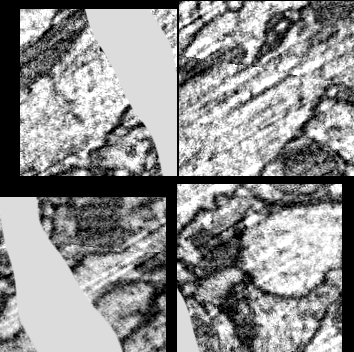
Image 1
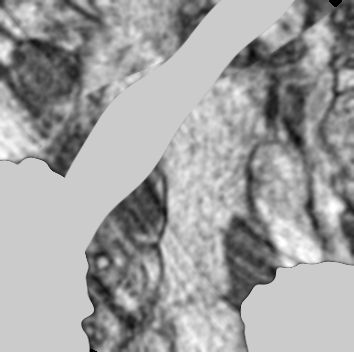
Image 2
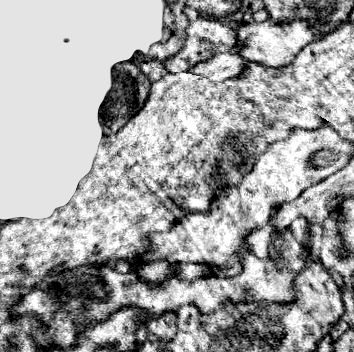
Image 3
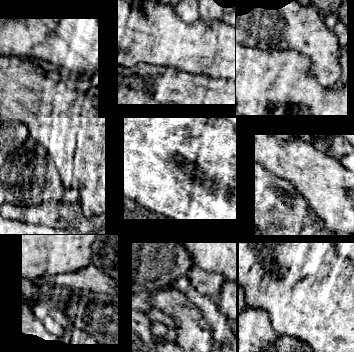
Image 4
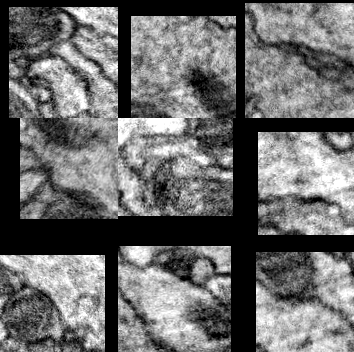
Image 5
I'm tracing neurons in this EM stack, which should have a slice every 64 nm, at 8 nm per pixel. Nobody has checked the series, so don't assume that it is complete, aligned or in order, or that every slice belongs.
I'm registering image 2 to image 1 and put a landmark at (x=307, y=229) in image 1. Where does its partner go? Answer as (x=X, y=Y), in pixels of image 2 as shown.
(x=7, y=120)

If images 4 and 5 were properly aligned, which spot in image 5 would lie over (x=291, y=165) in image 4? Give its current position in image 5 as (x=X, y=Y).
(x=142, y=289)

